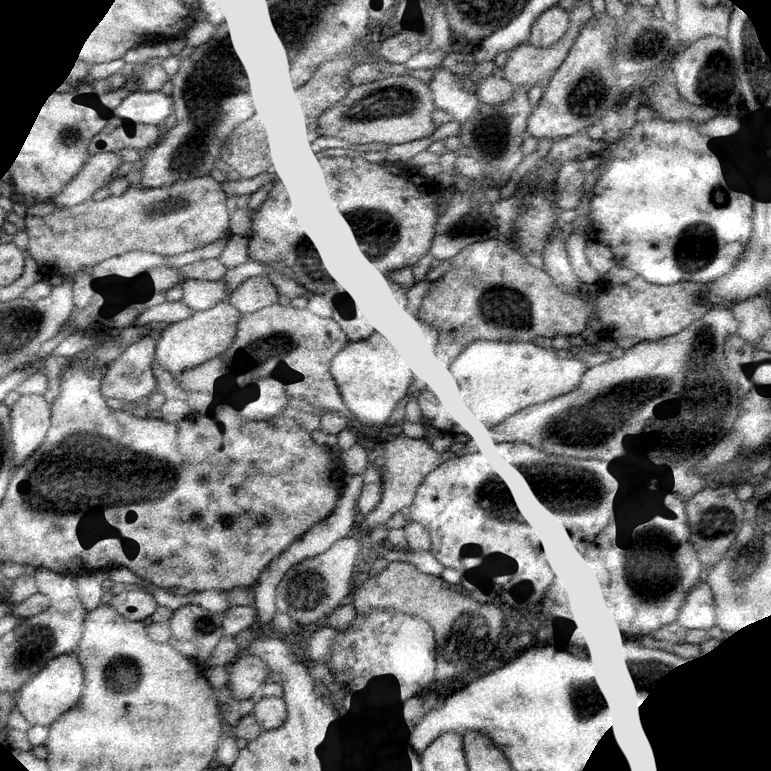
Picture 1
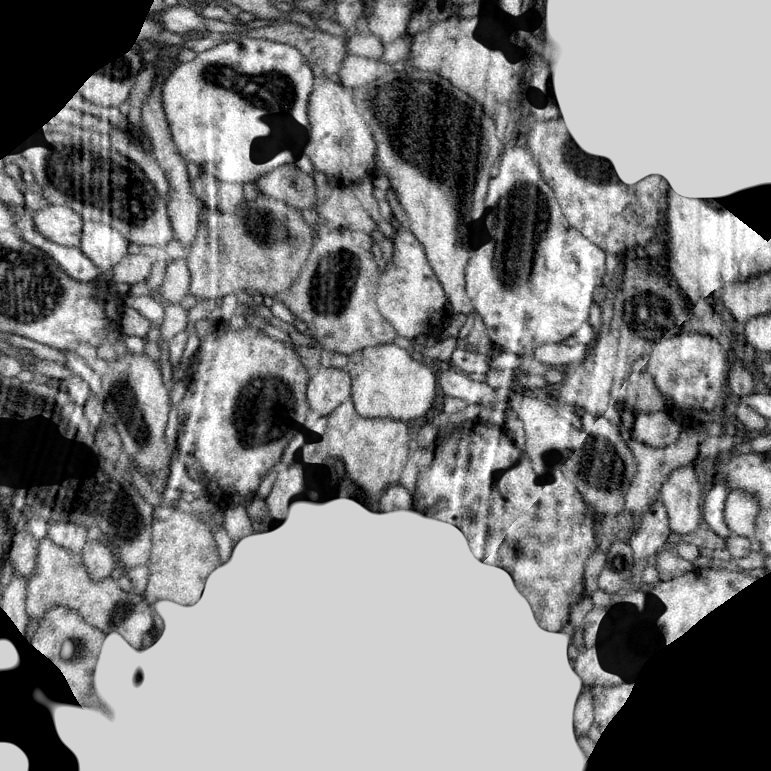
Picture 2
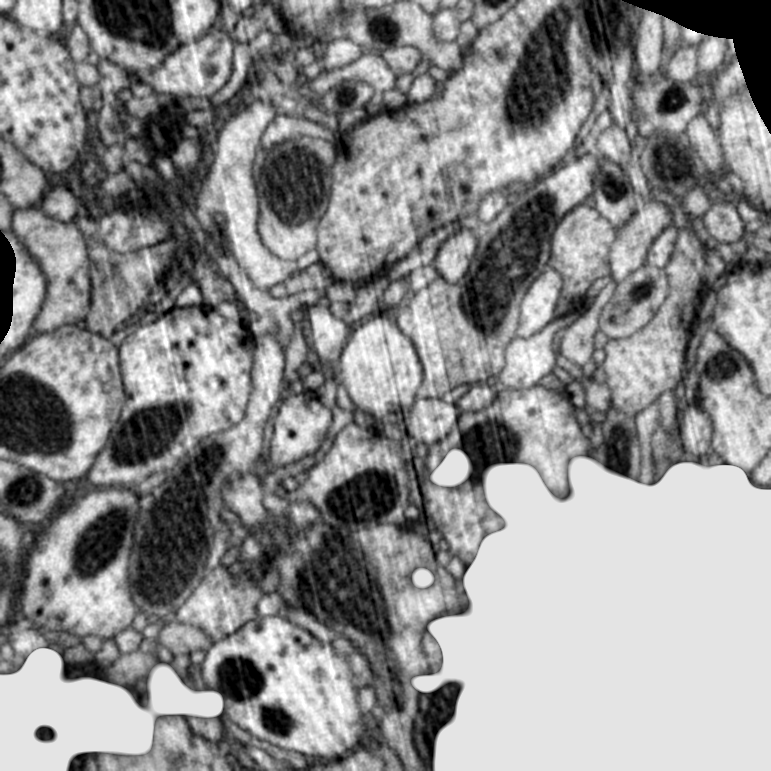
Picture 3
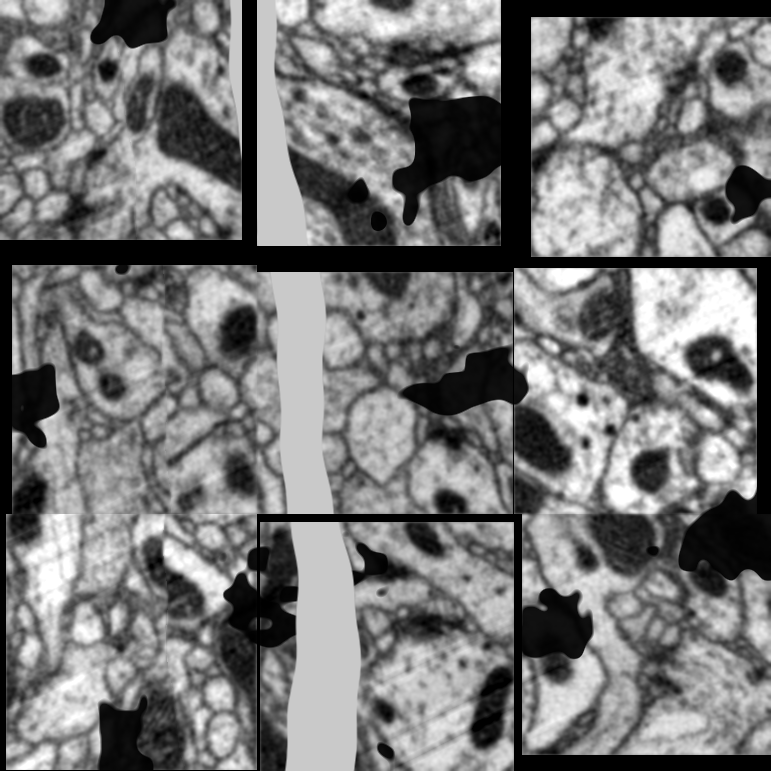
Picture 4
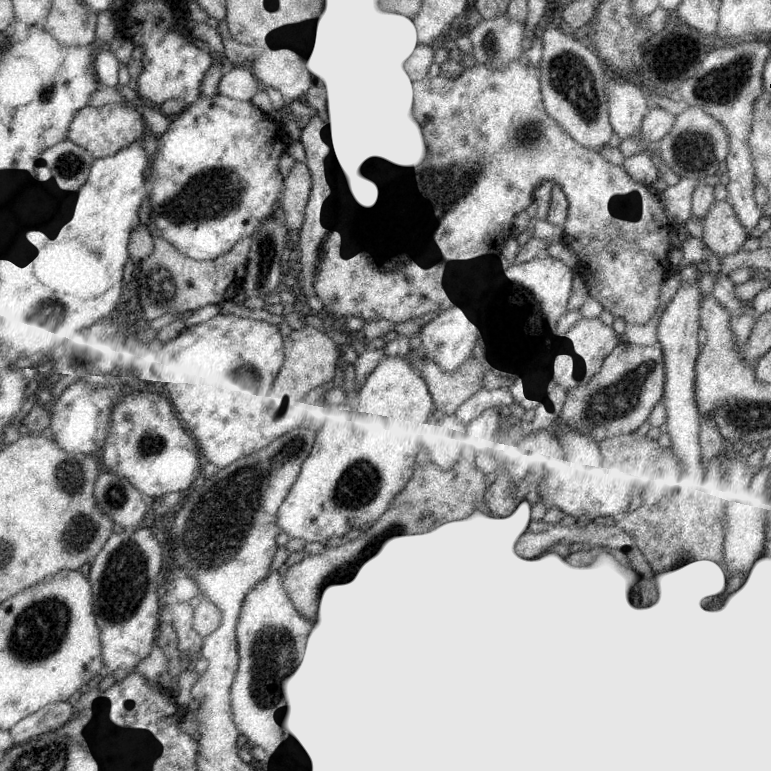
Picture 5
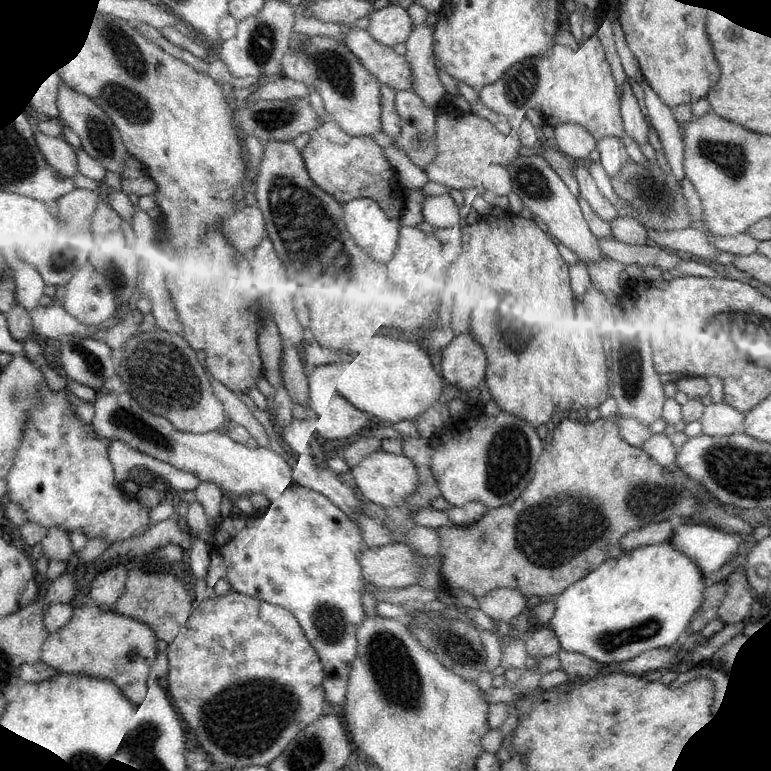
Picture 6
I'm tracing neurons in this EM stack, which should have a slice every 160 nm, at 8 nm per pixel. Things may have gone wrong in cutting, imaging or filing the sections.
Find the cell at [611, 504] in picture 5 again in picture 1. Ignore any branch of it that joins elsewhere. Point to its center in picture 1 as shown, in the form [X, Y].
[364, 217]

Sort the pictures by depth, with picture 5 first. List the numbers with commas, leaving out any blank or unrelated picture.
5, 4, 1, 2, 3, 6

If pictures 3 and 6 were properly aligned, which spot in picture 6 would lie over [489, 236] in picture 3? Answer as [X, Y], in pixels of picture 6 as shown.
[286, 239]

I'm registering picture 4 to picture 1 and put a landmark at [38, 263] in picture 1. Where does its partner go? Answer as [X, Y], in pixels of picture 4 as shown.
[27, 212]

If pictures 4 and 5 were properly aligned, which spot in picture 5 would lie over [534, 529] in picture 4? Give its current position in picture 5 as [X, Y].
[278, 529]

